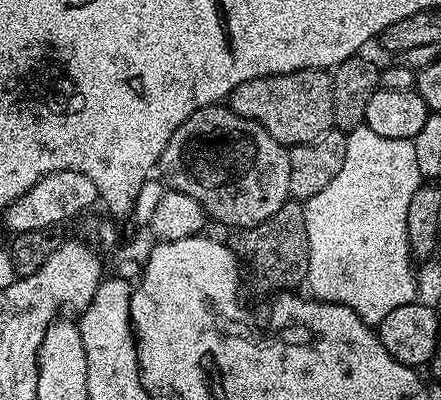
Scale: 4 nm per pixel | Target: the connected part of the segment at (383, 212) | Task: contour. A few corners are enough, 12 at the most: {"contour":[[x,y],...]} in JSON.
{"contour":[[366,127],[304,204],[313,299],[415,303],[413,140]]}

